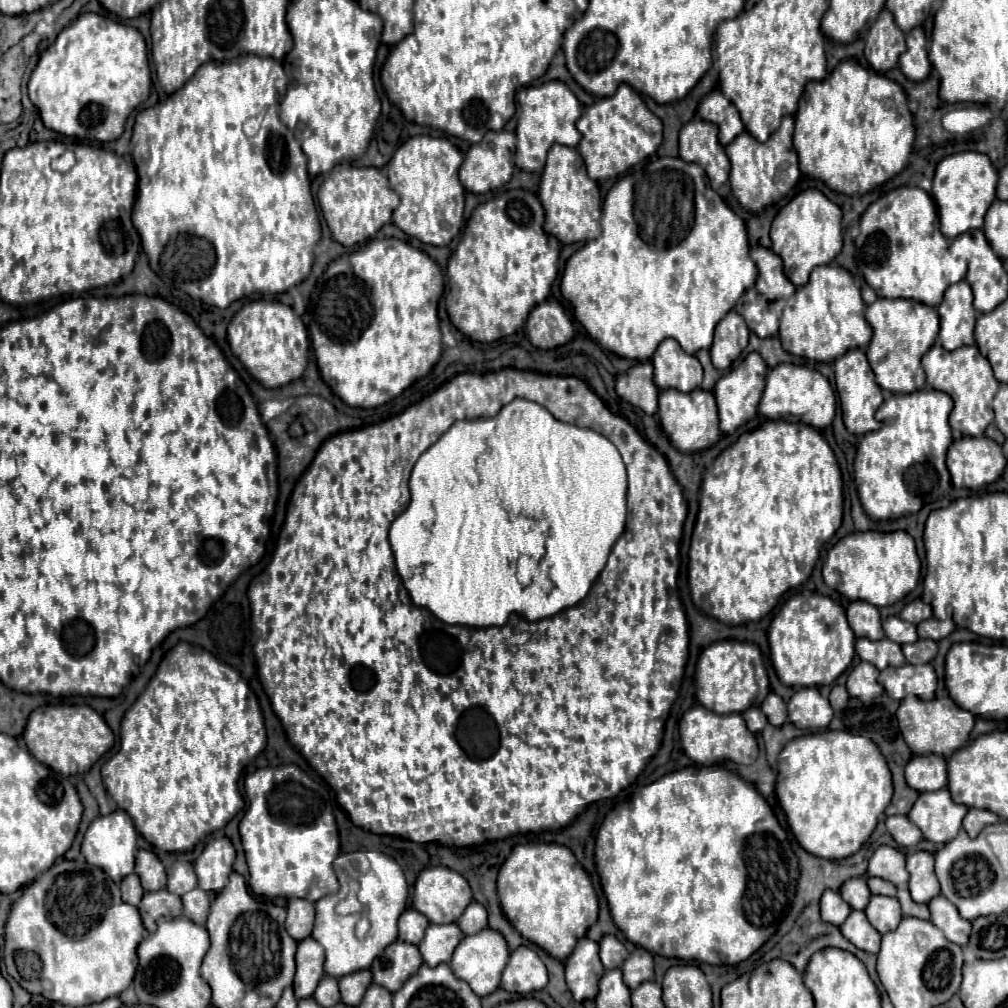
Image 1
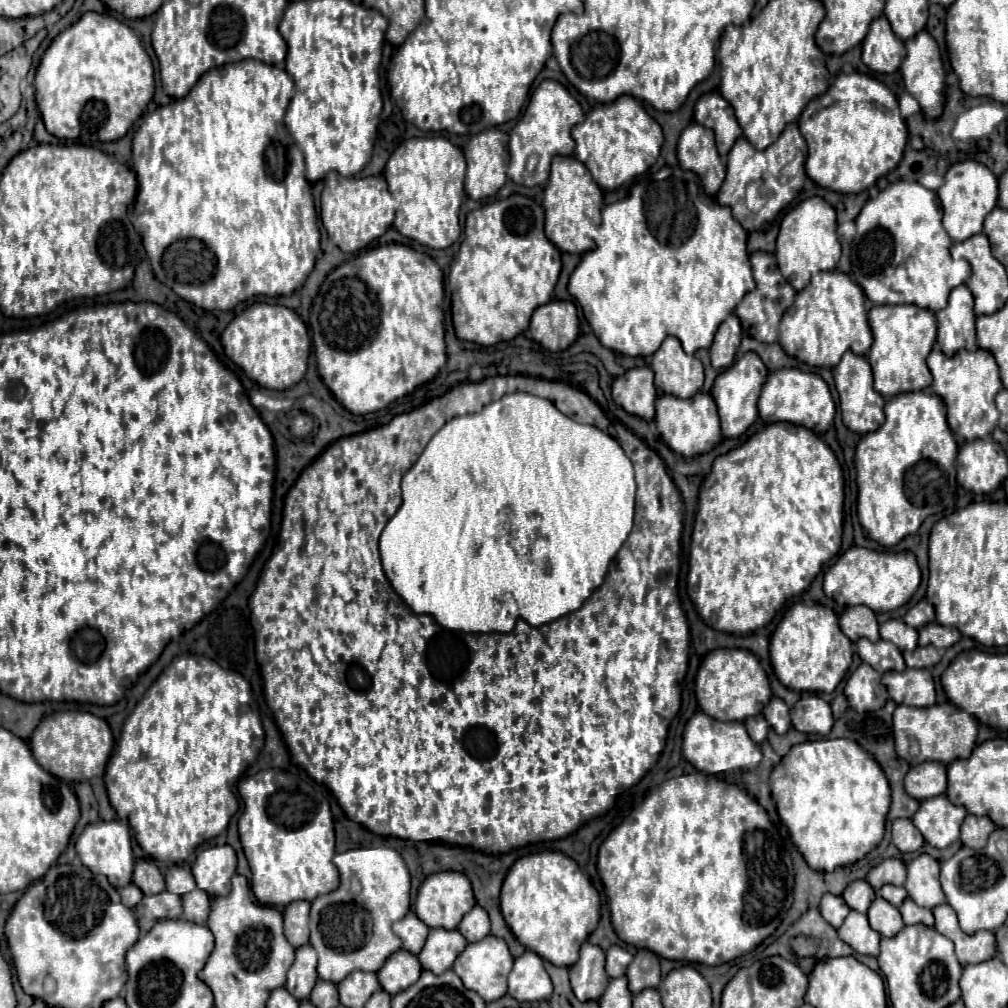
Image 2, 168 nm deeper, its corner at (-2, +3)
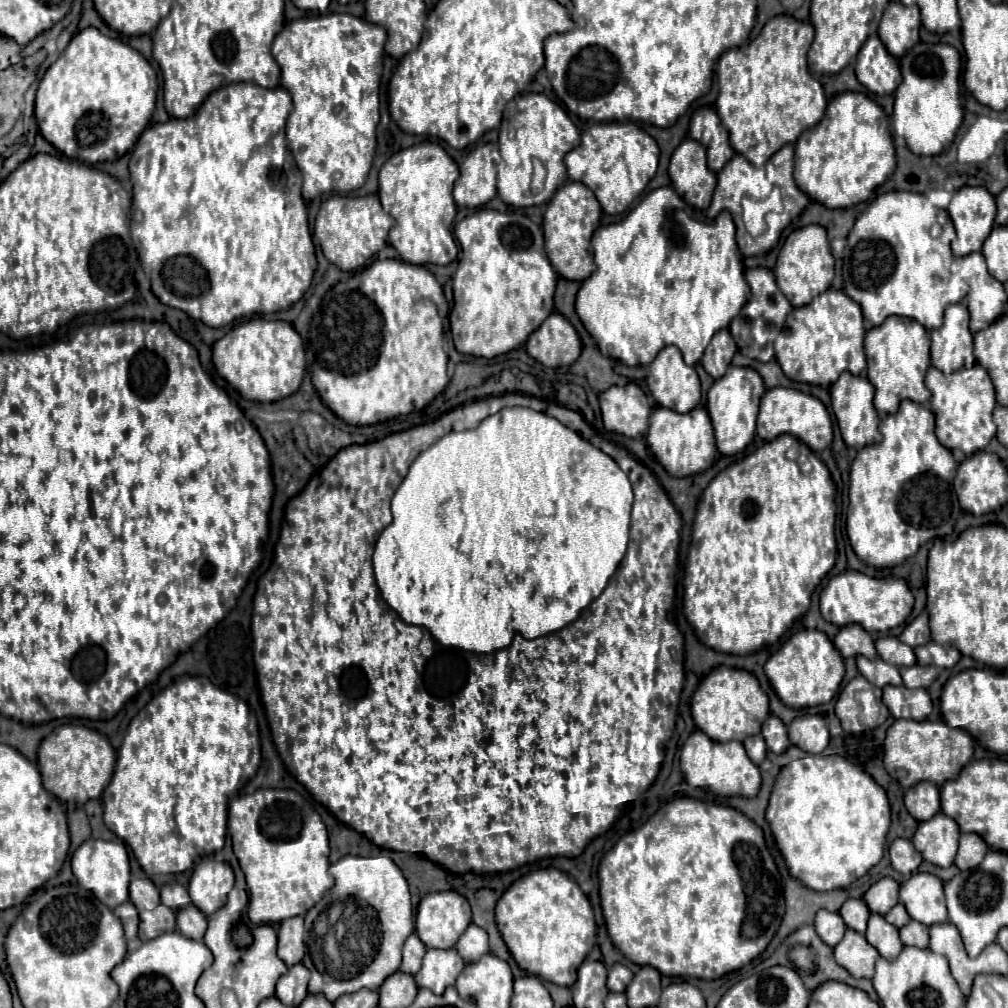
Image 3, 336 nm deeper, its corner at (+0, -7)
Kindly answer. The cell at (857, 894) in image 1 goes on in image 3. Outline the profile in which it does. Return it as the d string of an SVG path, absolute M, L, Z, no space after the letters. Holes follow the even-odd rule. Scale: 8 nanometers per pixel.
M846 900L840 908L840 916L844 918L846 926L864 934L866 932L866 922L870 916L870 910L866 908L866 904L862 900Z

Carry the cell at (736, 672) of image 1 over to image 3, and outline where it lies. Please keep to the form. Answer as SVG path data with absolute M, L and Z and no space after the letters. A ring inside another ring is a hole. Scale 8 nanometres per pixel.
M716 668L712 670L692 696L692 718L698 730L706 732L712 740L746 740L746 736L760 734L762 722L770 714L768 696L762 692L754 674L736 668Z

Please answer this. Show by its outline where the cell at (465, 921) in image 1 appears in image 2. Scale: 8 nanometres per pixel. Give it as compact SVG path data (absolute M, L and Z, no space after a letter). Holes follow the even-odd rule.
M478 904L462 918L462 922L458 924L460 934L464 934L464 938L468 942L478 942L480 938L490 934L490 918L488 912L484 908L480 908Z

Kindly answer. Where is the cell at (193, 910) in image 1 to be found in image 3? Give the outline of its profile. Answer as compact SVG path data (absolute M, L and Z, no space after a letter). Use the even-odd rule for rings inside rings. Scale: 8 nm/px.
M190 904L176 912L176 926L178 932L182 932L182 936L190 936L192 940L202 940L206 932L206 916Z

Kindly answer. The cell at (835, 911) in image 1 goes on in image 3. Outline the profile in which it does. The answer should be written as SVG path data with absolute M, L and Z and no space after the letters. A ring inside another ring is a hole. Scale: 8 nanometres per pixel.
M820 910L816 914L816 934L822 938L824 944L834 948L834 944L842 940L844 932L846 932L846 924L842 924L842 918L838 914L828 910Z

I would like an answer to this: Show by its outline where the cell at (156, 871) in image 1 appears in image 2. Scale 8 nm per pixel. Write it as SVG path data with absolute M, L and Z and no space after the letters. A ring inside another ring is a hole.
M144 858L136 860L136 870L134 870L134 878L132 882L136 886L140 886L140 890L146 894L146 896L152 896L152 894L158 894L166 888L166 882L164 882L164 876L162 872L158 870L158 866L154 862L148 862Z

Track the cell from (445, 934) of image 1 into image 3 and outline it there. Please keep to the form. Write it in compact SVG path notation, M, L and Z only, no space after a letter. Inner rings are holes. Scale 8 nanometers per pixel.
M454 948L448 950L426 950L426 960L422 962L422 970L414 976L418 988L428 988L434 994L442 994L448 986L454 986L454 980L464 968L464 960L458 956Z

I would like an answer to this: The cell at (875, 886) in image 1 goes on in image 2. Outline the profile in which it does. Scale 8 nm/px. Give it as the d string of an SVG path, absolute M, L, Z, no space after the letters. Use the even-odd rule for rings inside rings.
M882 886L878 890L878 896L882 896L884 900L888 900L894 906L900 906L902 900L906 898L906 890L902 886Z

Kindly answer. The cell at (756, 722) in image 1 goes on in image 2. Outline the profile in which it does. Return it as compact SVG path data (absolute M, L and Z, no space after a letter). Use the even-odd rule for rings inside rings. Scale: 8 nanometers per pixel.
M754 714L752 718L746 718L744 724L746 724L746 728L748 728L750 738L752 738L756 744L760 744L760 742L766 738L768 722L764 722L764 716L762 716L762 714Z

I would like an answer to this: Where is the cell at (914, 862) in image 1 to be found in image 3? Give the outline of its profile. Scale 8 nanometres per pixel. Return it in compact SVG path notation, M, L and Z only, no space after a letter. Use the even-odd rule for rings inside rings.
M918 872L910 876L900 886L900 902L906 906L910 918L924 926L948 922L942 880L934 874Z

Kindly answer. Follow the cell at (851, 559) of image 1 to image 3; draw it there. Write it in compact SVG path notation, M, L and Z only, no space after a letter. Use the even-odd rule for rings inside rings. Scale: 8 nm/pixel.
M854 570L834 576L820 594L820 612L824 620L840 628L848 624L860 624L868 634L886 632L900 626L910 616L912 606L914 606L914 596L904 580L896 578L878 580Z

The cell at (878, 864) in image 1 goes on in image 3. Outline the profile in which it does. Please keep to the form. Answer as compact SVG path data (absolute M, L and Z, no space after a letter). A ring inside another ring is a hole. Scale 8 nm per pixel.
M882 878L868 888L864 894L864 902L872 914L886 914L894 904L898 904L898 882L892 878Z

